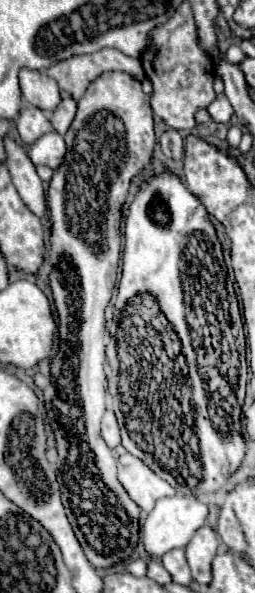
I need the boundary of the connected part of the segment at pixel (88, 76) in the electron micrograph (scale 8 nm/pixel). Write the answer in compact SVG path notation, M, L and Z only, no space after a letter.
M104 48L94 54L82 54L82 56L72 56L66 58L46 70L50 78L58 82L62 90L66 90L74 100L82 98L82 92L86 92L88 84L94 82L102 72L110 70L120 70L120 72L130 72L130 76L144 80L142 64L138 58L130 58L122 54L120 50Z

